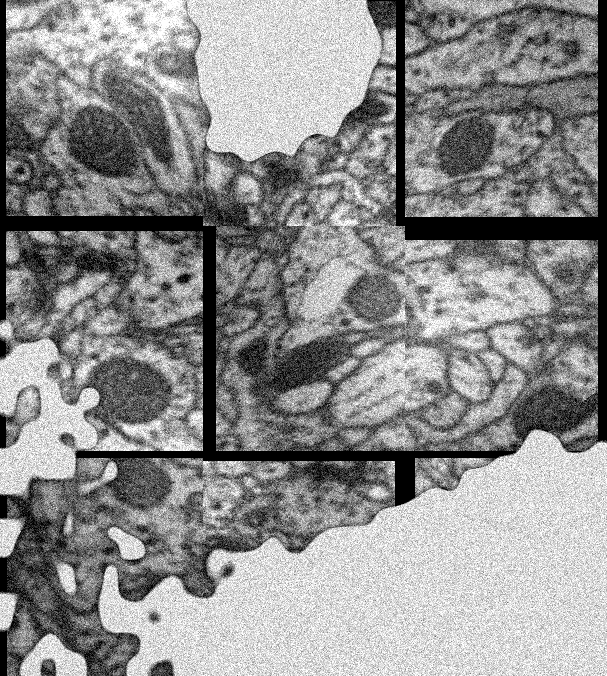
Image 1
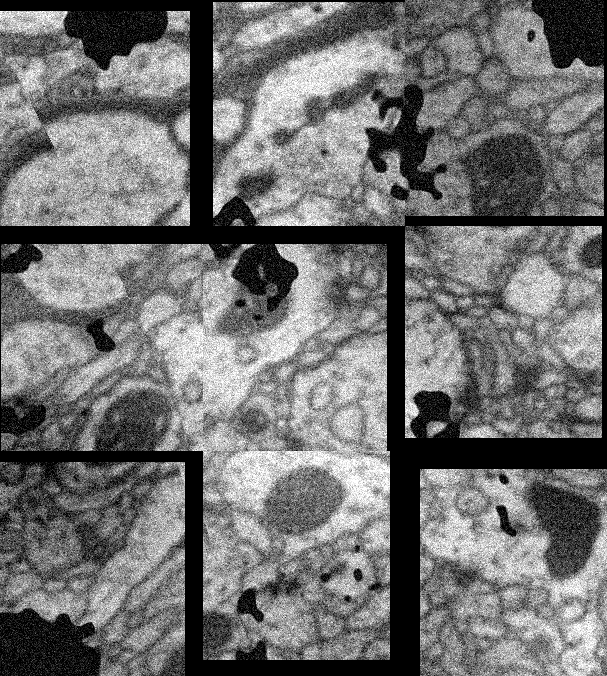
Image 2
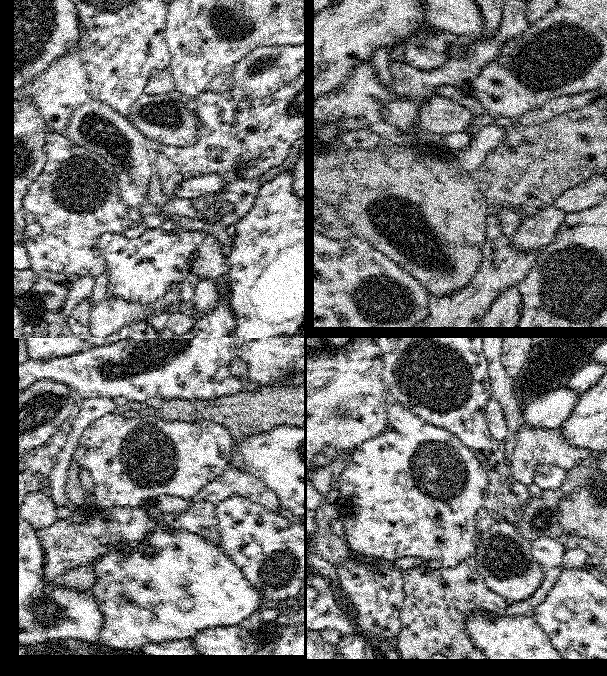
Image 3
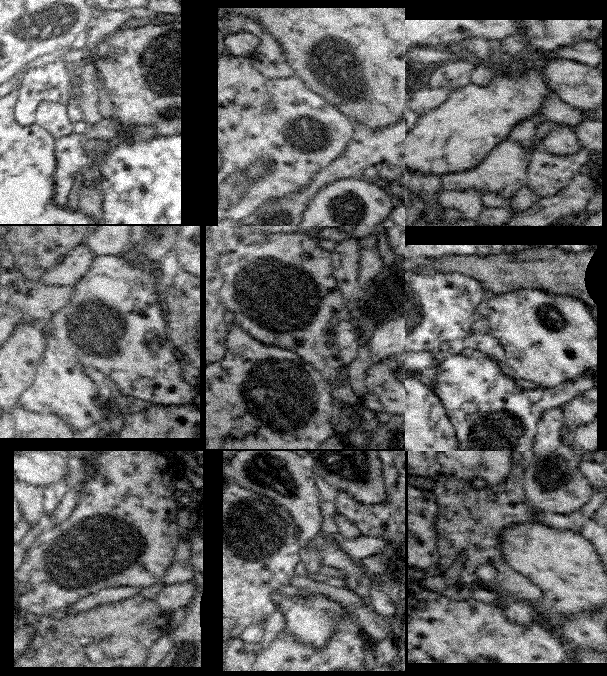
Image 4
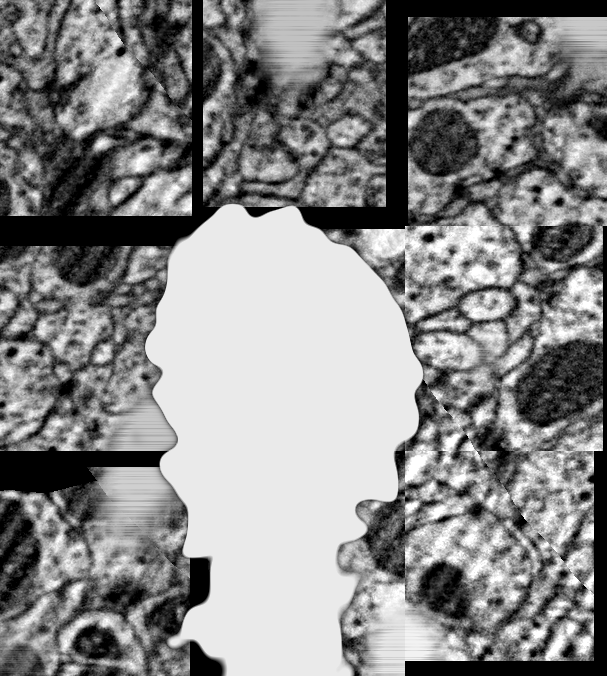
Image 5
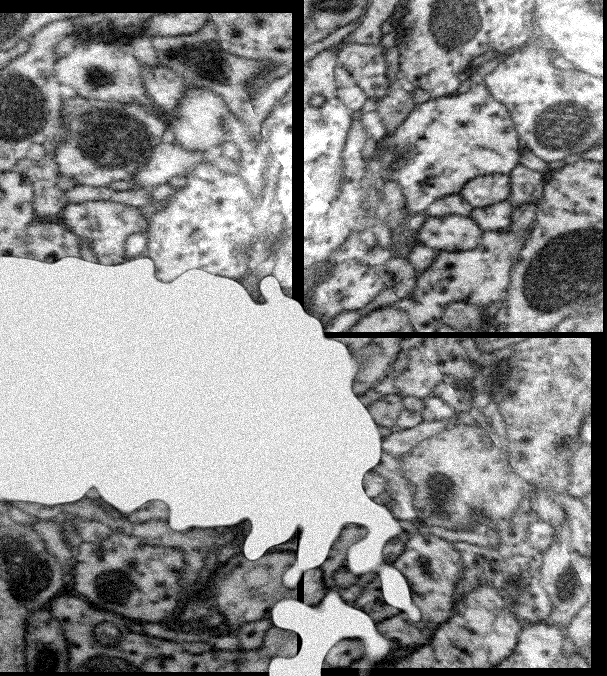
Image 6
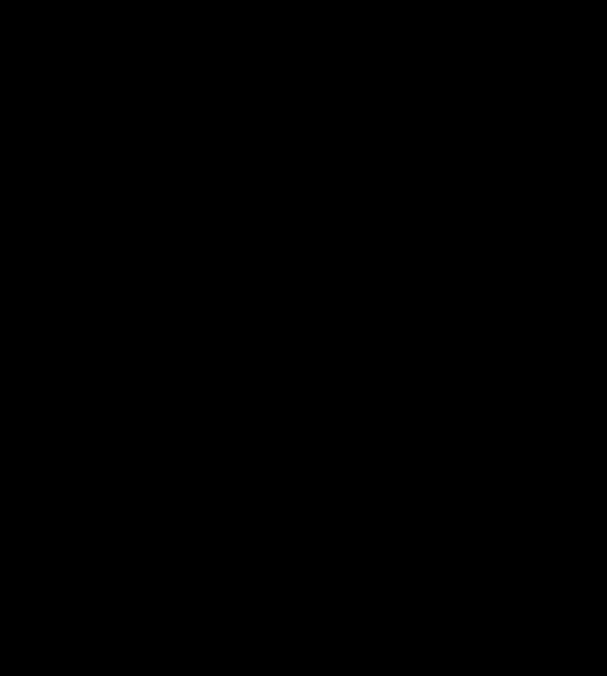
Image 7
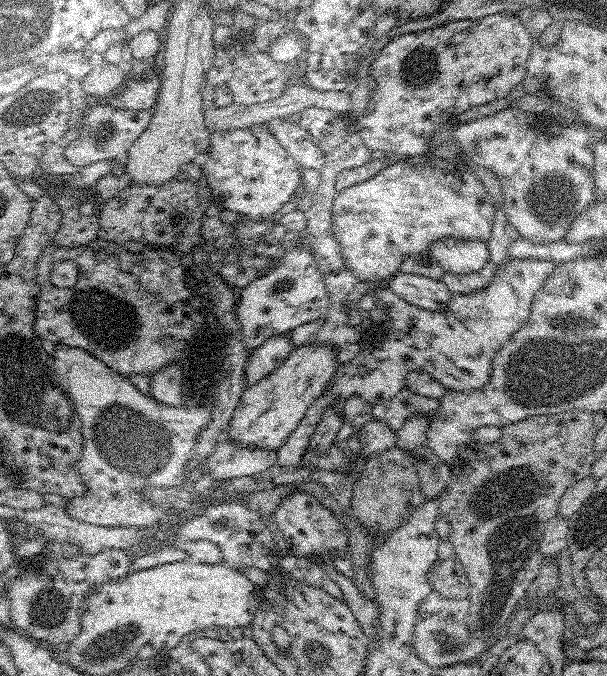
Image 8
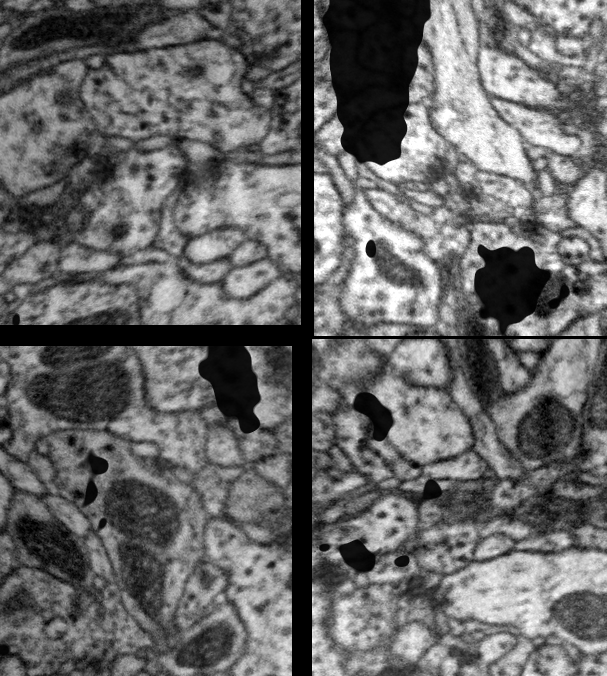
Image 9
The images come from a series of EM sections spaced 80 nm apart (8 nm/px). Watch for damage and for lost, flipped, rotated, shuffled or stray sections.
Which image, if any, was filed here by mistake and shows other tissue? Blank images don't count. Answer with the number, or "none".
2

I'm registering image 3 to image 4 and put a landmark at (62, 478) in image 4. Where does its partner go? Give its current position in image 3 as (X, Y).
(237, 648)

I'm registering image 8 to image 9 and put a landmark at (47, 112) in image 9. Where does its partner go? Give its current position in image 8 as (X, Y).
(569, 48)

